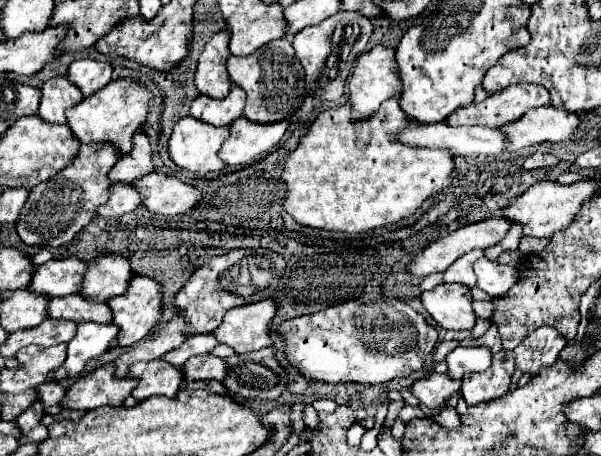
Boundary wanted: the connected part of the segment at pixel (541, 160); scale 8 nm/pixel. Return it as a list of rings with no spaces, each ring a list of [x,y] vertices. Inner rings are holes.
[[[536,152],[536,154],[532,154],[532,156],[526,158],[524,168],[526,168],[526,170],[534,170],[534,168],[552,168],[552,166],[556,166],[558,162],[560,162],[560,160],[558,160],[556,156]]]

